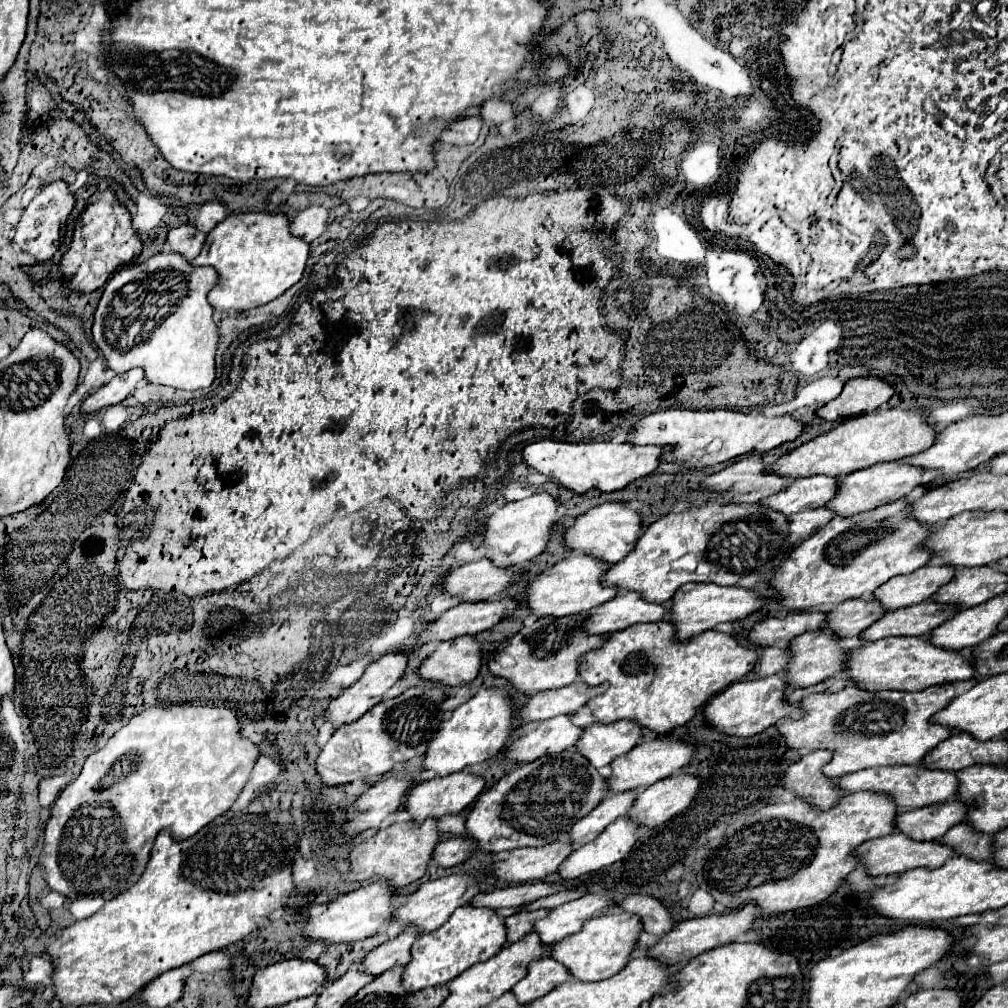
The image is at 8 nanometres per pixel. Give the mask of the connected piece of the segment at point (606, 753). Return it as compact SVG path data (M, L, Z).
M637 721L593 723L577 741L577 751L597 769L609 765L619 755L629 753L643 739L643 727Z

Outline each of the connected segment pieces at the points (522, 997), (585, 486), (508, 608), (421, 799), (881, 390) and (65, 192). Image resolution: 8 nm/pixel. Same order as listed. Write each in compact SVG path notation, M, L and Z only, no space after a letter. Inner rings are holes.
M547 957L537 963L531 963L525 979L521 979L511 991L521 1005L529 1005L541 995L547 995L557 983L567 983L569 979L573 979L573 975L569 975L565 967L561 967L561 963Z
M537 441L523 449L523 459L529 467L543 475L551 475L561 485L573 489L575 493L585 493L589 489L599 491L617 491L625 489L629 483L647 477L661 465L661 455L673 451L673 447L657 445L633 445L633 443L565 443L565 441Z
M505 597L495 601L477 601L477 603L459 603L457 607L445 611L435 619L429 629L419 637L421 643L431 641L449 641L461 635L477 635L479 631L493 629L503 617L513 615L519 609L519 601Z
M469 771L449 773L445 777L435 777L415 785L405 799L405 809L411 813L411 819L417 821L423 821L427 817L443 817L447 813L459 813L465 807L469 807L481 795L483 789L485 789L485 779L479 775L473 775Z
M855 377L849 379L839 397L829 401L817 411L825 421L855 417L863 413L873 413L879 405L889 401L895 387L883 377Z
M53 181L43 187L43 191L27 205L21 221L17 223L17 233L15 233L15 243L25 251L35 255L39 261L47 261L55 255L55 251L61 247L61 235L59 233L65 223L69 213L75 207L75 193L71 193L69 185L65 181Z

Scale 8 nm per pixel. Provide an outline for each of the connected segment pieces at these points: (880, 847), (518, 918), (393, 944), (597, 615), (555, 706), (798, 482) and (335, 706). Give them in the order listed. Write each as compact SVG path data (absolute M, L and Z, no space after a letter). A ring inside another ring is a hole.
M899 831L891 833L891 835L885 835L885 837L877 837L877 839L869 839L865 841L859 849L857 849L857 855L861 857L861 861L867 865L867 873L869 875L891 875L891 873L905 873L909 869L915 869L915 867L939 867L943 865L947 859L951 859L953 855L957 855L953 851L953 847L945 847L941 841L921 841L917 843L917 839L909 839L909 835L901 835Z
M537 909L537 911L519 911L505 919L507 925L507 943L515 943L517 939L525 937L529 931L533 931L533 923L549 915L551 909Z
M409 927L409 931L403 931L395 939L389 939L383 945L379 945L377 949L369 951L367 957L365 957L365 961L363 961L365 971L369 971L371 975L381 975L381 973L389 971L395 965L409 963L411 945L415 943L415 939L419 935L421 933L417 929Z
M621 591L617 599L611 599L589 613L585 629L593 635L611 635L635 623L661 621L669 611L669 605L649 603L647 599L641 599L637 591Z
M575 681L561 689L535 693L531 697L531 701L521 709L523 723L545 721L545 719L551 719L557 715L575 713L601 691L605 691L605 683L601 683L601 687L585 687L581 681Z
M811 475L805 479L795 479L785 491L763 499L761 505L773 507L785 515L805 511L809 507L823 507L833 499L833 481L837 483L841 477L825 477L825 475Z
M387 653L387 655L383 655L381 659L373 661L373 663L365 669L363 677L361 677L357 683L353 683L353 685L351 685L349 689L345 689L337 699L331 701L325 717L331 719L335 725L345 725L345 723L351 723L353 719L359 719L359 717L365 715L373 705L377 705L377 703L381 701L381 697L403 677L405 669L407 669L407 655L405 655L405 653Z

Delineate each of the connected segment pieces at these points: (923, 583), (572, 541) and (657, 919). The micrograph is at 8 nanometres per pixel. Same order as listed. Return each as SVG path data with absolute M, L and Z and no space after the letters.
M925 565L913 573L889 579L875 591L875 599L879 599L889 611L929 601L945 583L955 577L955 571L955 567Z
M607 501L603 505L597 505L593 509L589 509L581 517L577 517L571 527L567 527L565 545L573 551L581 549L581 551L585 551L585 553L589 553L597 559L617 563L621 559L625 559L633 551L633 547L637 545L637 537L641 535L641 529L643 529L641 521L643 521L641 513L631 509L629 503Z
M627 895L617 905L633 915L639 915L647 933L665 935L667 931L671 931L677 925L677 921L671 917L671 911L655 897Z

